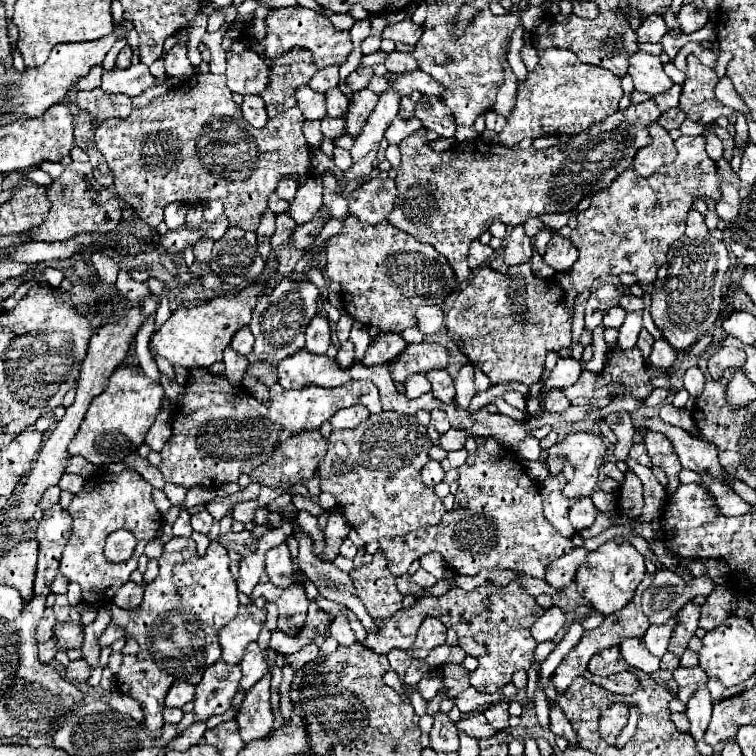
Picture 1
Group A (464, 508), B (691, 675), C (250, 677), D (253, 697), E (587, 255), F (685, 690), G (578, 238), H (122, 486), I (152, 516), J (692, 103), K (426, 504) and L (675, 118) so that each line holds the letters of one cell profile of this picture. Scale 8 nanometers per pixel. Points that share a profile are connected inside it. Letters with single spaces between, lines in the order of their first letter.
A
B F
C
D
E G
H I
J
K
L

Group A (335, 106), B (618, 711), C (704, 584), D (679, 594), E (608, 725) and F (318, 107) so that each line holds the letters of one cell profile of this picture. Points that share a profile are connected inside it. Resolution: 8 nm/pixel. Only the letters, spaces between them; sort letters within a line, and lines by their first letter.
A
B E
C D
F

